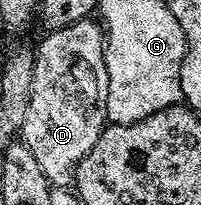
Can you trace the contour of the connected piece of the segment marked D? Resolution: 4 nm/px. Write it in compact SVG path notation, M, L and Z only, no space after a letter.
M86 18L68 28L54 29L35 48L31 102L19 136L35 154L50 185L58 188L68 189L73 184L78 162L99 142L107 124L106 33L96 22Z

